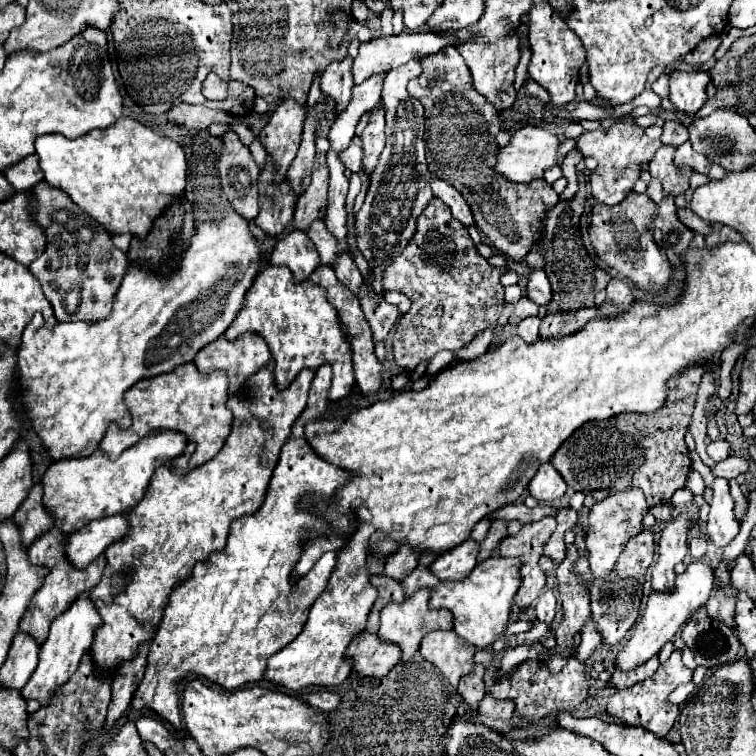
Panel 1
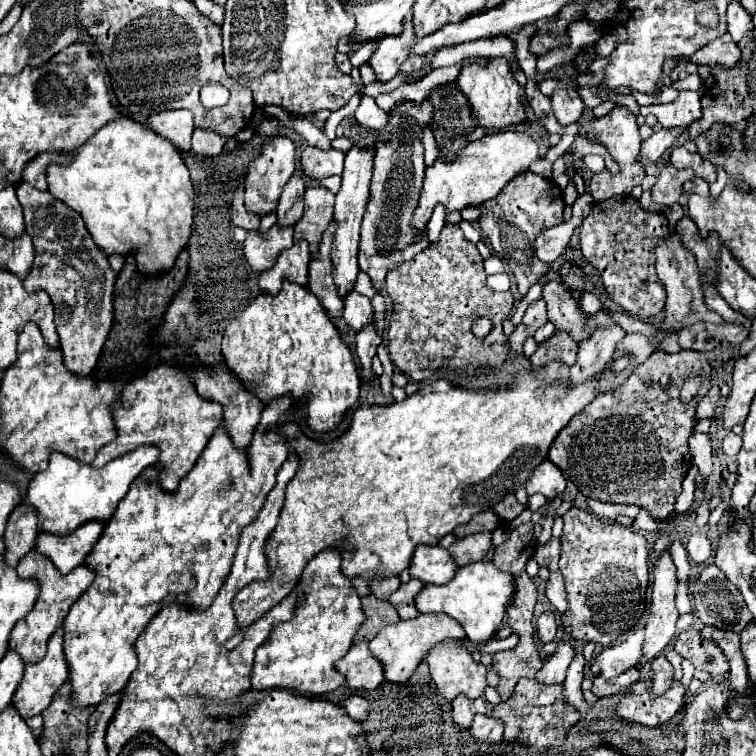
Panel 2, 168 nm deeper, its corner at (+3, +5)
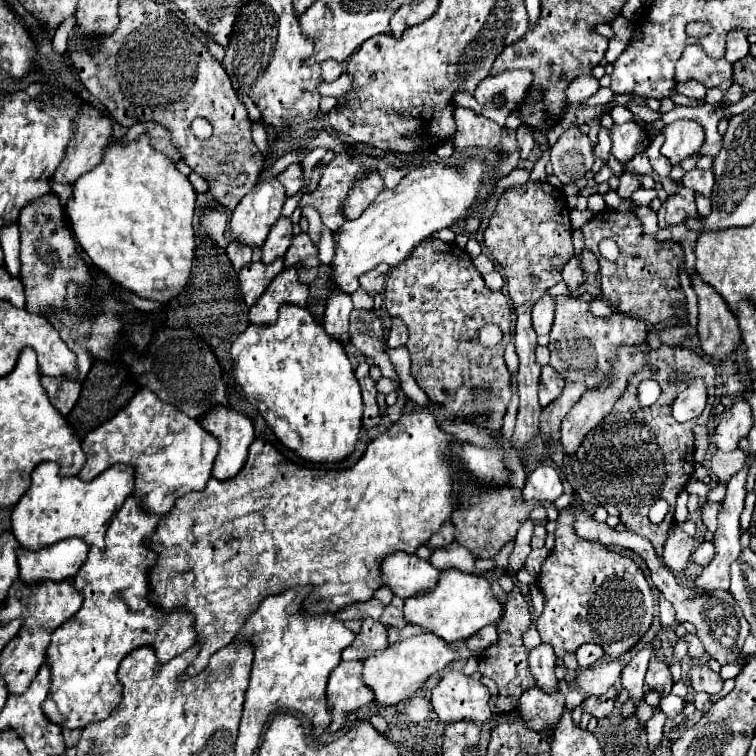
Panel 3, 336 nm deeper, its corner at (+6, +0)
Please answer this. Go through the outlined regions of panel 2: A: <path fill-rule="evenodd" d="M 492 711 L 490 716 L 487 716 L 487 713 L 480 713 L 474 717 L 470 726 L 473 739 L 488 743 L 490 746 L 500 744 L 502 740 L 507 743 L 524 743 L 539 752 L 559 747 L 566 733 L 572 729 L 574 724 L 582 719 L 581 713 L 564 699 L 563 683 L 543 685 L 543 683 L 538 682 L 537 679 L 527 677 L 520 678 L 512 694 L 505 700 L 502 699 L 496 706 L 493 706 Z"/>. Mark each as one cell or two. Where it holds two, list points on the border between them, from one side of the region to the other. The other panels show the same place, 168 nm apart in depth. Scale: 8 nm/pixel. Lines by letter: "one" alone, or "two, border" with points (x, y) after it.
A: two, border (491, 715), (497, 717), (503, 724), (502, 739)

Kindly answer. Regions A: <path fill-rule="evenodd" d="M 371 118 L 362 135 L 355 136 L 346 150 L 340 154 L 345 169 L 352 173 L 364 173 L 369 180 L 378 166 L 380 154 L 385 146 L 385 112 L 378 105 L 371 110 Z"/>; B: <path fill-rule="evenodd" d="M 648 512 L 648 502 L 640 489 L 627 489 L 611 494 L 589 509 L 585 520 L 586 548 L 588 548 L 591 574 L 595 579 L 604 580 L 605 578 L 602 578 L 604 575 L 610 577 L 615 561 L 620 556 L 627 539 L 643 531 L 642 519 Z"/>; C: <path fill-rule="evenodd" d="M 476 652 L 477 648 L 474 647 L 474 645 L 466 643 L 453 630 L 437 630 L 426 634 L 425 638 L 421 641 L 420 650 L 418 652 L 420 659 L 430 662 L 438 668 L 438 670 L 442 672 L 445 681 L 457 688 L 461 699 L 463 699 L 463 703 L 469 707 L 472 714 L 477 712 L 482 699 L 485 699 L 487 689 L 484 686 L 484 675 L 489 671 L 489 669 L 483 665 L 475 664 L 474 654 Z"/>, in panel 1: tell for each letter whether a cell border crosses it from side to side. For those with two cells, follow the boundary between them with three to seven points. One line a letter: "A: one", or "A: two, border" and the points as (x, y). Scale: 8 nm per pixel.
A: two, border (359, 136), (362, 152), (361, 171)
B: one
C: two, border (475, 664), (473, 670), (458, 682), (457, 688)

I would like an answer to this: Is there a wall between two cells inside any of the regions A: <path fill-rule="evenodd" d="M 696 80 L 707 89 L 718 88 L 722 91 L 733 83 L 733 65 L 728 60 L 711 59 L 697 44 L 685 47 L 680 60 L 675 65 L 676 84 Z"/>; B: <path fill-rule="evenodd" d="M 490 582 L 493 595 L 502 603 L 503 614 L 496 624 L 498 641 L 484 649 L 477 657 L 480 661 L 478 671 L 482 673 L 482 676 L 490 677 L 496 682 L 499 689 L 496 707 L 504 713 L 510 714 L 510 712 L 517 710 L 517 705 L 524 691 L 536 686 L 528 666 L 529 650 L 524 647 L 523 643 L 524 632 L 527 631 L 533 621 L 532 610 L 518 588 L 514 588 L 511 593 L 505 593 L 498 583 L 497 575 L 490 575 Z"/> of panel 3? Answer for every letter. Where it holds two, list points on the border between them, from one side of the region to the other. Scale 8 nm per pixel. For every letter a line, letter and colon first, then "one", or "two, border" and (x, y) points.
A: one
B: one

